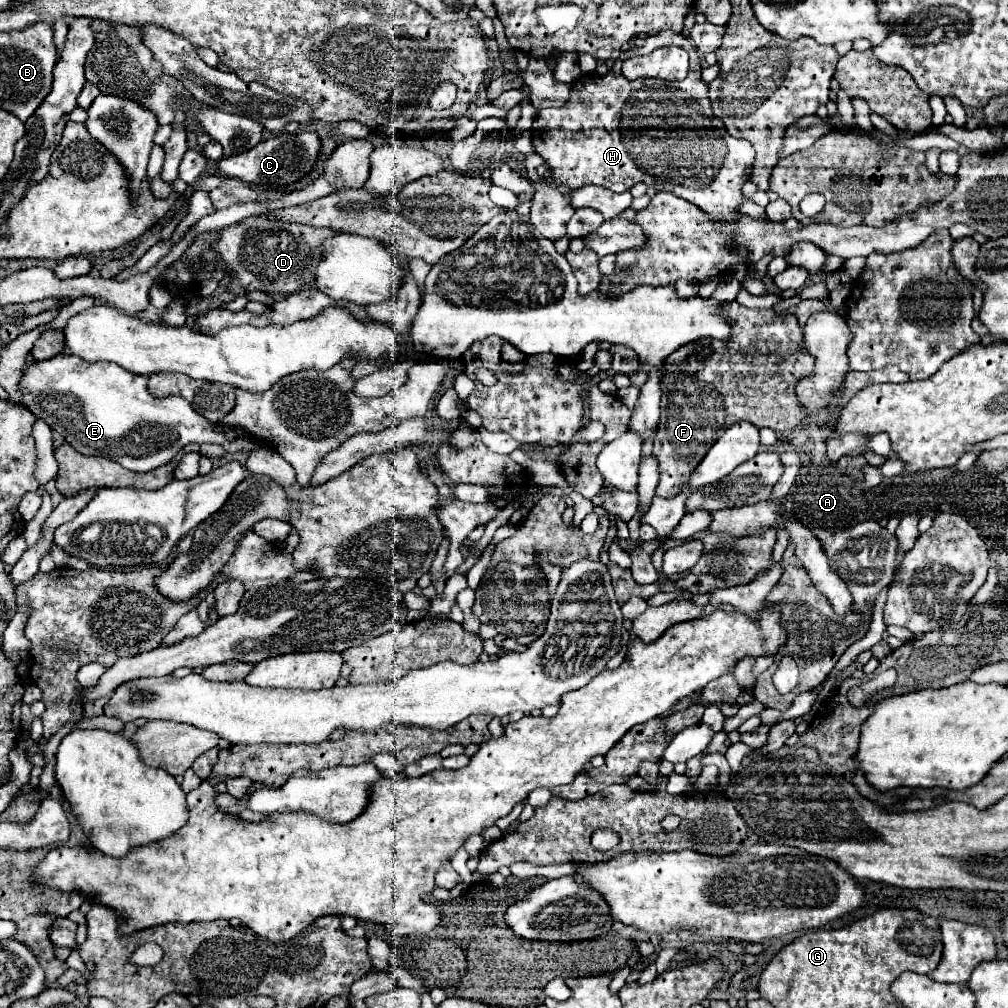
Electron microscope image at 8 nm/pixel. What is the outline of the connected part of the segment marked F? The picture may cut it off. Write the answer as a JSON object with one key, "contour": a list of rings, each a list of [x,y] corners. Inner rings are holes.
{"contour":[[[737,302],[723,306],[723,314],[735,320],[735,334],[731,342],[691,342],[667,358],[669,370],[663,370],[661,378],[661,422],[653,448],[653,456],[659,464],[659,486],[655,492],[659,498],[673,498],[681,494],[679,490],[683,490],[689,482],[689,476],[699,466],[707,450],[735,422],[749,420],[759,428],[769,426],[781,440],[785,440],[805,420],[803,408],[795,396],[795,386],[797,380],[813,372],[813,356],[801,348],[803,334],[797,318],[787,314],[775,318],[773,310],[751,310]]]}

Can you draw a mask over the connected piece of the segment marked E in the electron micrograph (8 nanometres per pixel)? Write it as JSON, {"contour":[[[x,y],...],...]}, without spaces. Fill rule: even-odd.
{"contour":[[[59,354],[41,362],[33,362],[27,366],[19,380],[19,390],[23,394],[21,404],[27,406],[37,418],[45,420],[55,434],[67,440],[77,452],[85,456],[107,456],[119,462],[123,468],[131,472],[151,472],[163,464],[169,464],[175,454],[187,444],[219,444],[225,452],[251,452],[259,448],[259,442],[249,436],[249,432],[231,428],[225,424],[209,422],[199,416],[185,398],[167,396],[155,398],[147,390],[147,378],[127,372],[125,368],[113,362],[87,362],[73,354]]]}

